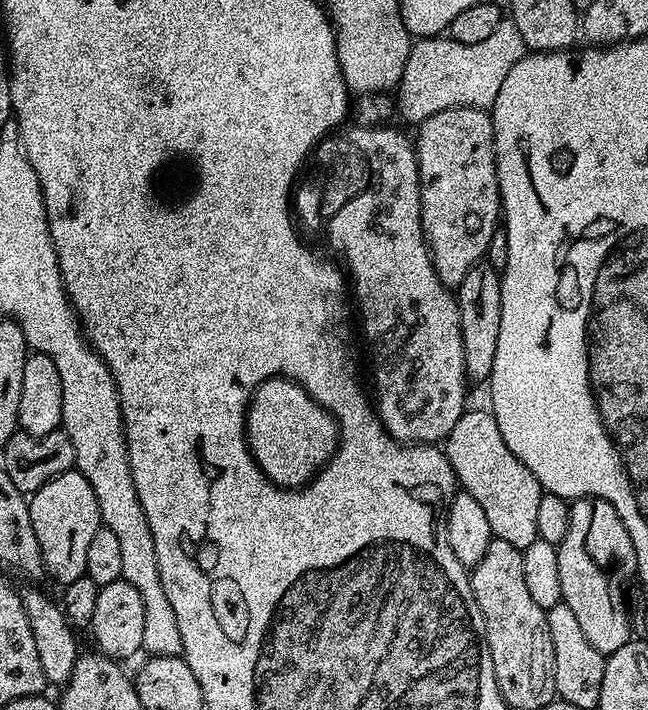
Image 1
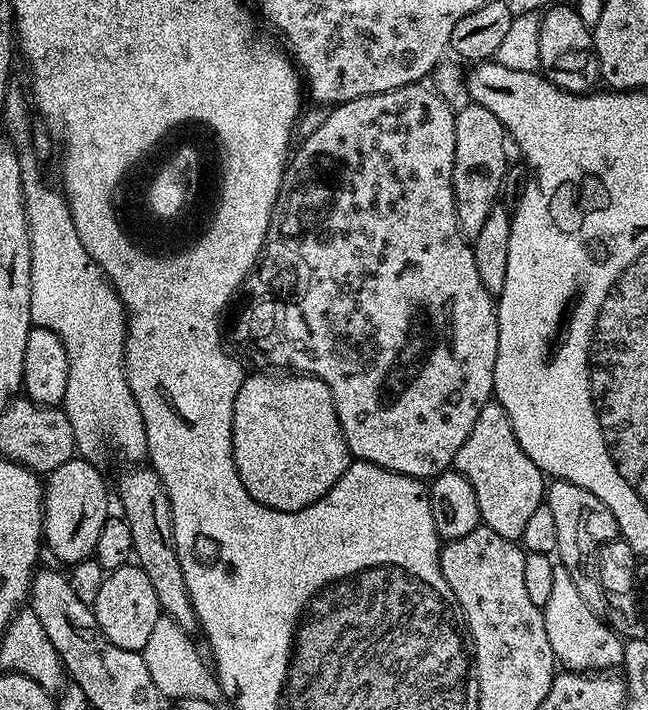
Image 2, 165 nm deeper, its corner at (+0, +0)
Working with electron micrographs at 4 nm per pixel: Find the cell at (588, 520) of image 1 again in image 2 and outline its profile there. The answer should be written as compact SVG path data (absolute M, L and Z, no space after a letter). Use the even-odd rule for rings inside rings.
M553 479L546 488L546 503L550 514L554 514L554 523L558 529L558 546L555 555L560 556L559 563L574 578L574 586L578 586L578 594L586 601L590 610L603 613L606 608L604 587L600 584L598 553L606 542L617 539L618 529L614 514L590 490L582 486L574 486L565 480Z

